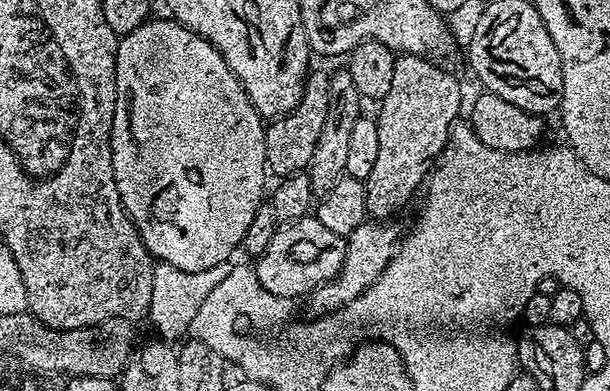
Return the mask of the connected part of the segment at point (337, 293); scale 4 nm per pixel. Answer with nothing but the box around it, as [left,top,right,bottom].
[307,222,399,314]

